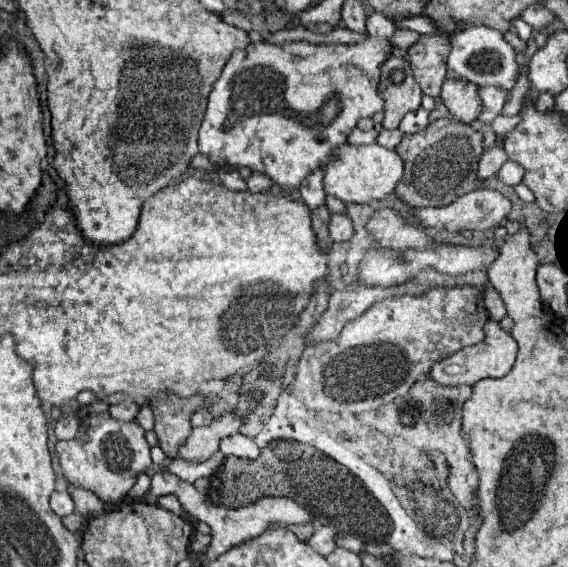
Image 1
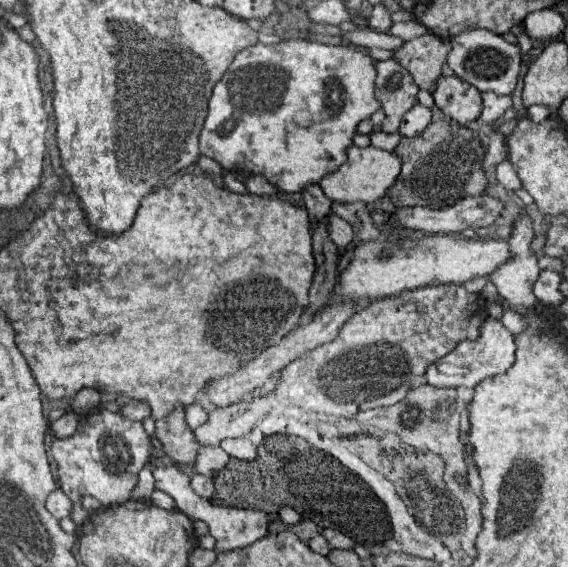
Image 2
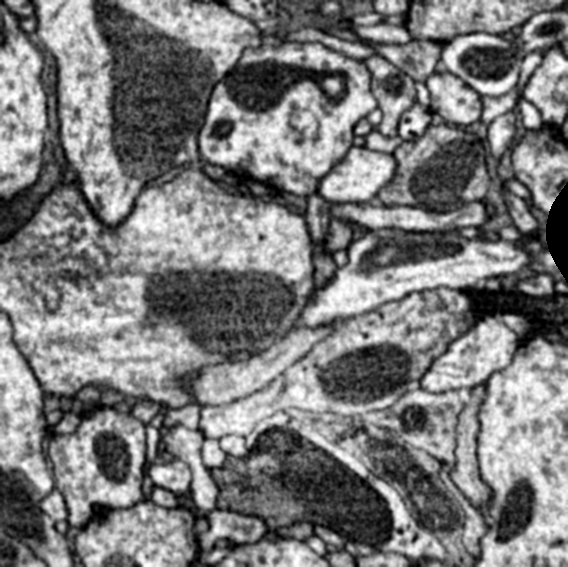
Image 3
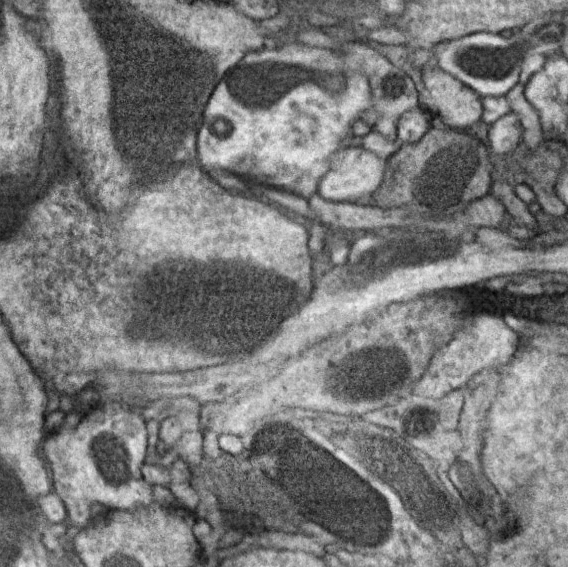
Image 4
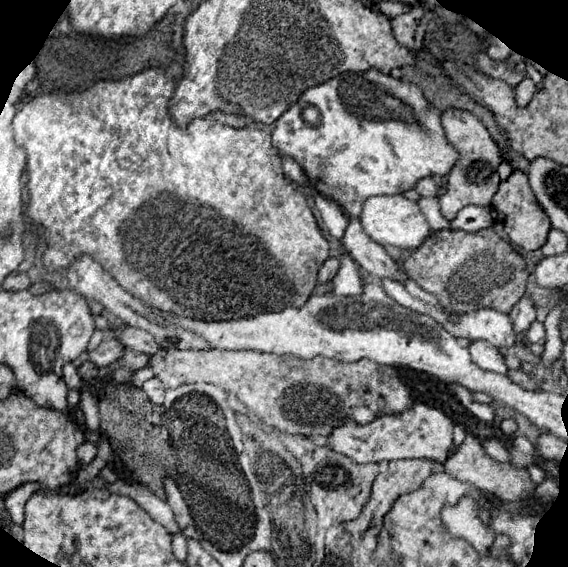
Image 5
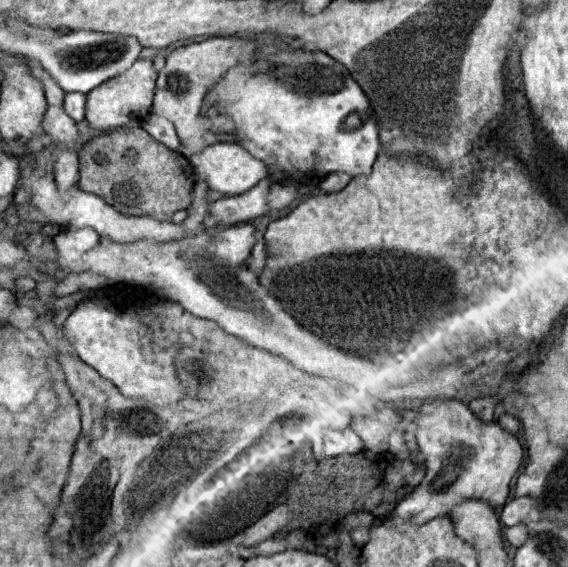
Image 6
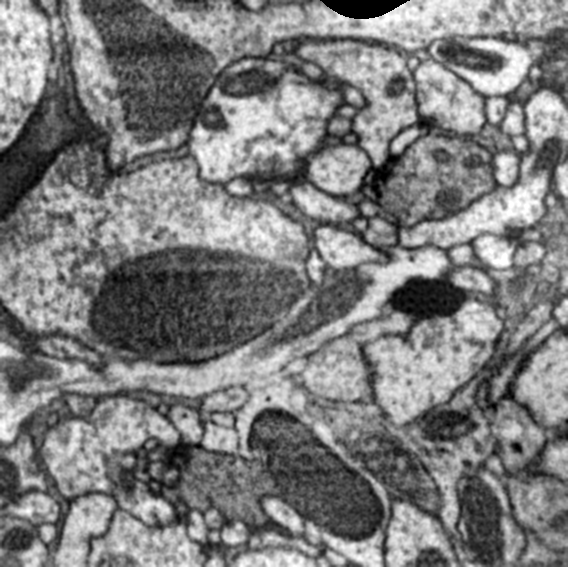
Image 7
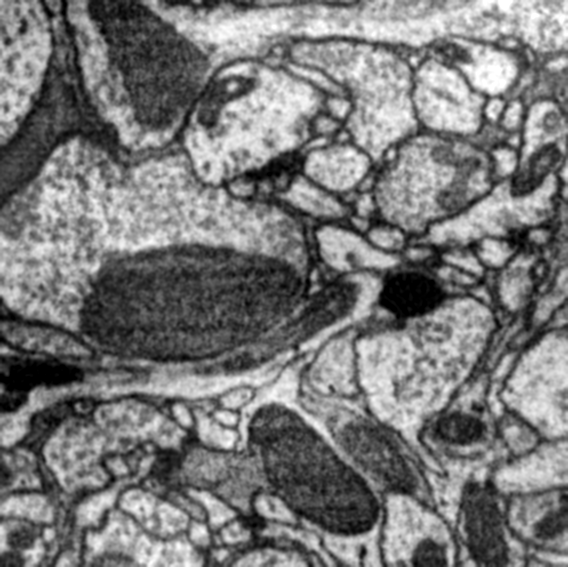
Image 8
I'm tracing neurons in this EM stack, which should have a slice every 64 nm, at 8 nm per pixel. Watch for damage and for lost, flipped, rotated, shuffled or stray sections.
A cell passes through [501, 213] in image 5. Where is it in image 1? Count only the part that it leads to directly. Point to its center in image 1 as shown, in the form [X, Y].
[462, 99]

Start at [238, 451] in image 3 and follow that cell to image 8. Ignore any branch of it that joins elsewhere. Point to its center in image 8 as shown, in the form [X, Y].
[213, 436]

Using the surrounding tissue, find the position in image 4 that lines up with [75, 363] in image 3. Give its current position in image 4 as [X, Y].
[75, 363]

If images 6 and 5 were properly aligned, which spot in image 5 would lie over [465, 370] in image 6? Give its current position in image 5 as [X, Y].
[82, 258]

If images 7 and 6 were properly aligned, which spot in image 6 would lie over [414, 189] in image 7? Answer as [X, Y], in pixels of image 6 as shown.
[157, 186]

